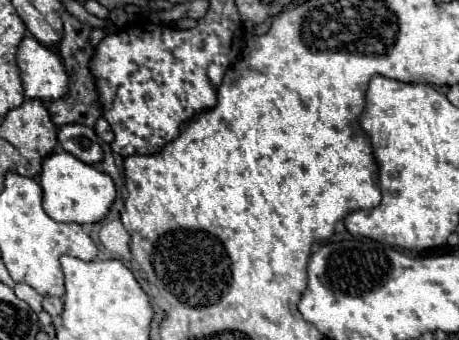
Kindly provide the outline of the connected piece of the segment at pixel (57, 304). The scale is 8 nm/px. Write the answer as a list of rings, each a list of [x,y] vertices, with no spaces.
[[[45,297],[45,299],[43,299],[43,309],[45,309],[53,319],[57,319],[57,317],[61,317],[61,313],[63,313],[63,299],[59,299],[59,297]]]

